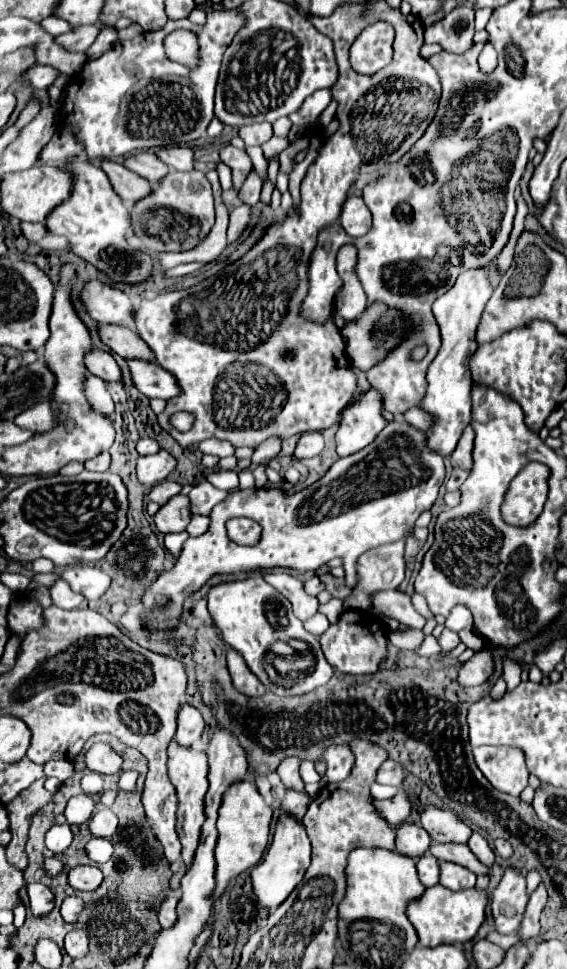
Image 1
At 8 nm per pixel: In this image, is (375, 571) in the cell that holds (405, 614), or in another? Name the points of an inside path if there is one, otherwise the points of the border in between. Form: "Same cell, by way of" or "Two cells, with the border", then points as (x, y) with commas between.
Two cells, with the border (371, 607), (370, 596), (373, 595), (374, 592), (400, 588)

